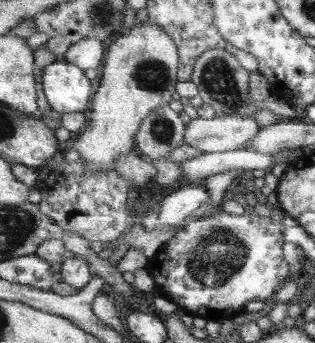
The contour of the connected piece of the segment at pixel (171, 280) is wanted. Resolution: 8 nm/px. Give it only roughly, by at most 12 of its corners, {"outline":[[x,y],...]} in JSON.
{"outline":[[222,210],[146,267],[160,292],[221,323],[289,280],[284,220]]}

